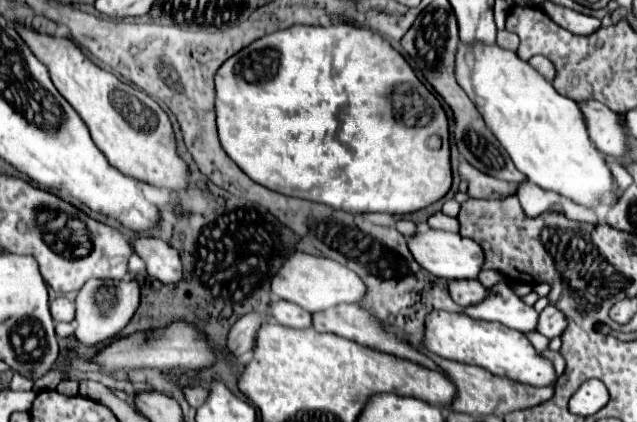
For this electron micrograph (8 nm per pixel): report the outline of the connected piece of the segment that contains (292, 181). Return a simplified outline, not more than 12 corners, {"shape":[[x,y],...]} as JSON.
{"shape":[[292,25],[214,75],[256,183],[404,215],[450,185],[438,99],[378,33]]}

